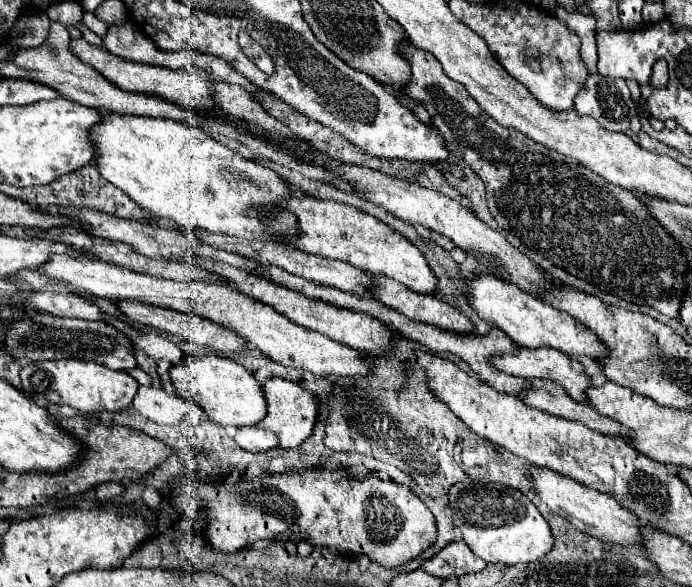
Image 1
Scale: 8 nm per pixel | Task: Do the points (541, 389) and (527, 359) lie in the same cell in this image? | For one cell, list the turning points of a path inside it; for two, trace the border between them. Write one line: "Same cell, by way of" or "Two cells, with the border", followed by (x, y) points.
Two cells, with the border (530, 381), (531, 379), (552, 381), (553, 383), (559, 384), (574, 400), (576, 400), (576, 402), (580, 402), (580, 404), (589, 405)

